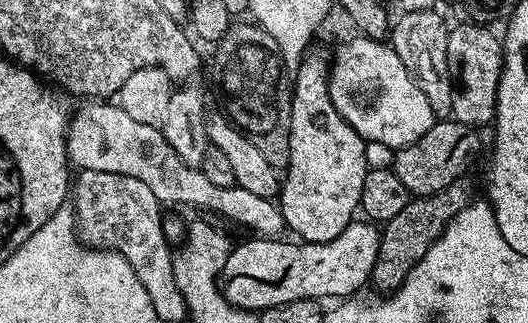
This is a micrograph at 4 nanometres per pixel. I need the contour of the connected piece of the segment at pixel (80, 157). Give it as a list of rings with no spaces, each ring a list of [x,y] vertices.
[[[88,101],[80,112],[75,112],[74,118],[68,124],[68,158],[73,168],[80,171],[101,171],[102,173],[122,173],[126,177],[138,177],[145,185],[150,185],[156,200],[161,205],[168,203],[181,203],[184,207],[201,207],[204,211],[213,211],[224,219],[233,219],[244,227],[253,227],[253,232],[264,237],[276,237],[285,230],[284,218],[279,206],[273,200],[266,197],[257,197],[249,193],[247,189],[234,186],[230,189],[222,189],[213,185],[200,170],[182,161],[178,153],[166,141],[164,132],[154,125],[142,125],[134,121],[123,109],[112,101]]]

